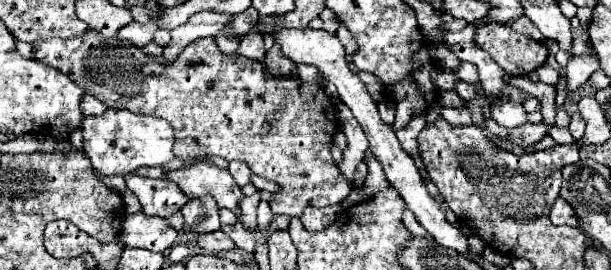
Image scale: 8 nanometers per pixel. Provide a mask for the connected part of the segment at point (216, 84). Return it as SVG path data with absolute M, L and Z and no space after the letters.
M87 28L87 34L79 38L53 38L33 44L33 58L69 76L77 86L101 100L107 108L131 110L135 114L151 114L167 120L175 130L175 158L191 160L219 156L227 162L239 160L245 162L253 174L279 184L281 190L269 200L273 220L281 214L289 216L289 220L295 216L299 218L307 206L323 208L341 204L351 192L351 182L341 174L331 156L331 144L339 122L335 118L333 102L323 92L321 80L309 84L293 76L265 78L261 62L245 56L227 56L217 48L213 38L191 42L175 62L157 62L157 56L143 54L143 50L131 46L131 42L123 42L115 36L107 40L91 28Z

